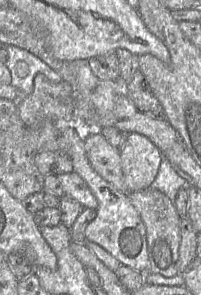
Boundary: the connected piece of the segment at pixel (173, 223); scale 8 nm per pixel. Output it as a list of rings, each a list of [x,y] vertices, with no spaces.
[[[148,187],[128,192],[129,199],[139,213],[145,228],[149,259],[149,273],[174,277],[179,273],[180,219],[174,202],[163,192]]]

